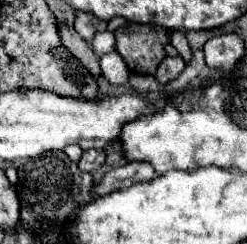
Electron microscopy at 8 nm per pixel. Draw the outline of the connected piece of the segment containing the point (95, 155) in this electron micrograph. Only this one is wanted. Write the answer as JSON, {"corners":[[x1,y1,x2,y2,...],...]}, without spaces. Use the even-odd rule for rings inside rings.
{"corners":[[84,151,82,153,82,159,80,159,80,169,82,171,88,171,88,173,94,173,96,169,100,169,100,165,106,161,106,155,104,151]]}

